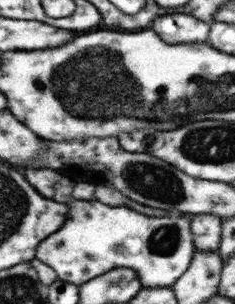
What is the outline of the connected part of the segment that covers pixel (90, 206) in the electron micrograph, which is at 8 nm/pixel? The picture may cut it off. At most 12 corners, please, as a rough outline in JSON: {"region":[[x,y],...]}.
{"region":[[73,199],[35,253],[79,287],[116,267],[172,288],[191,220]]}

